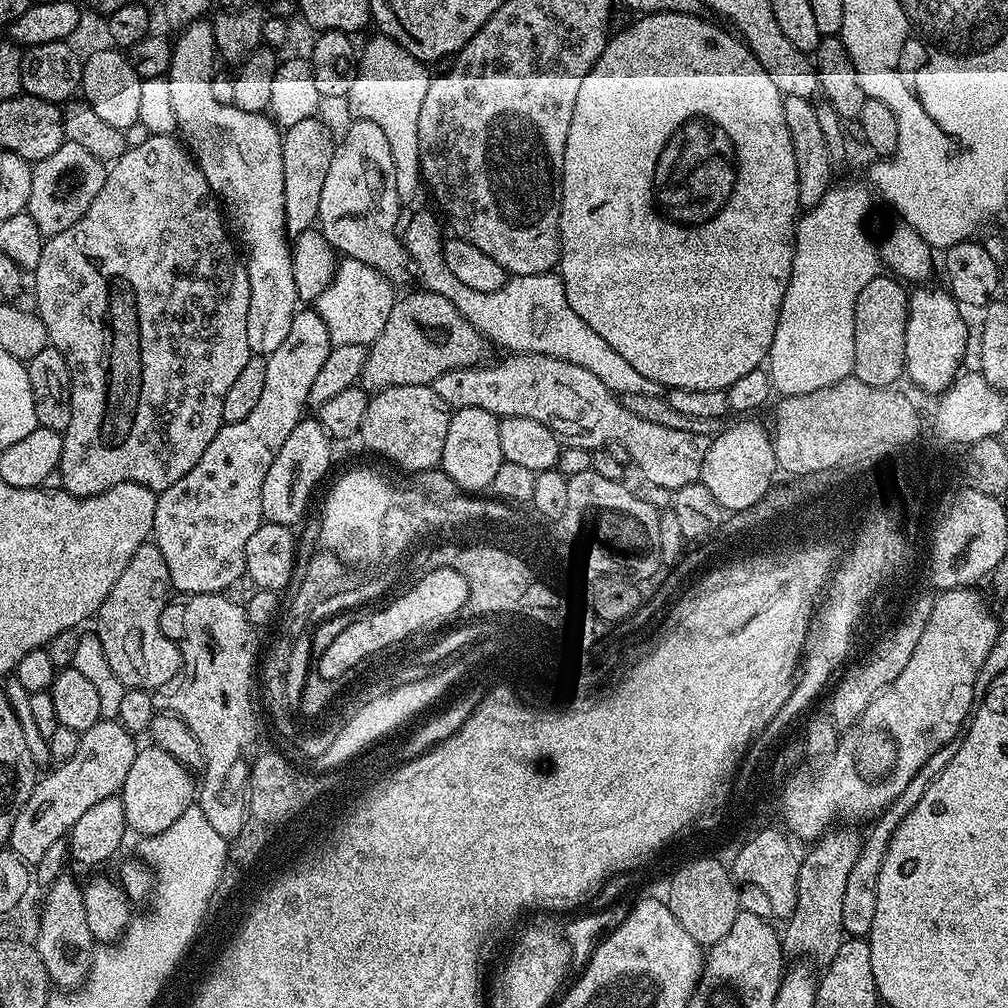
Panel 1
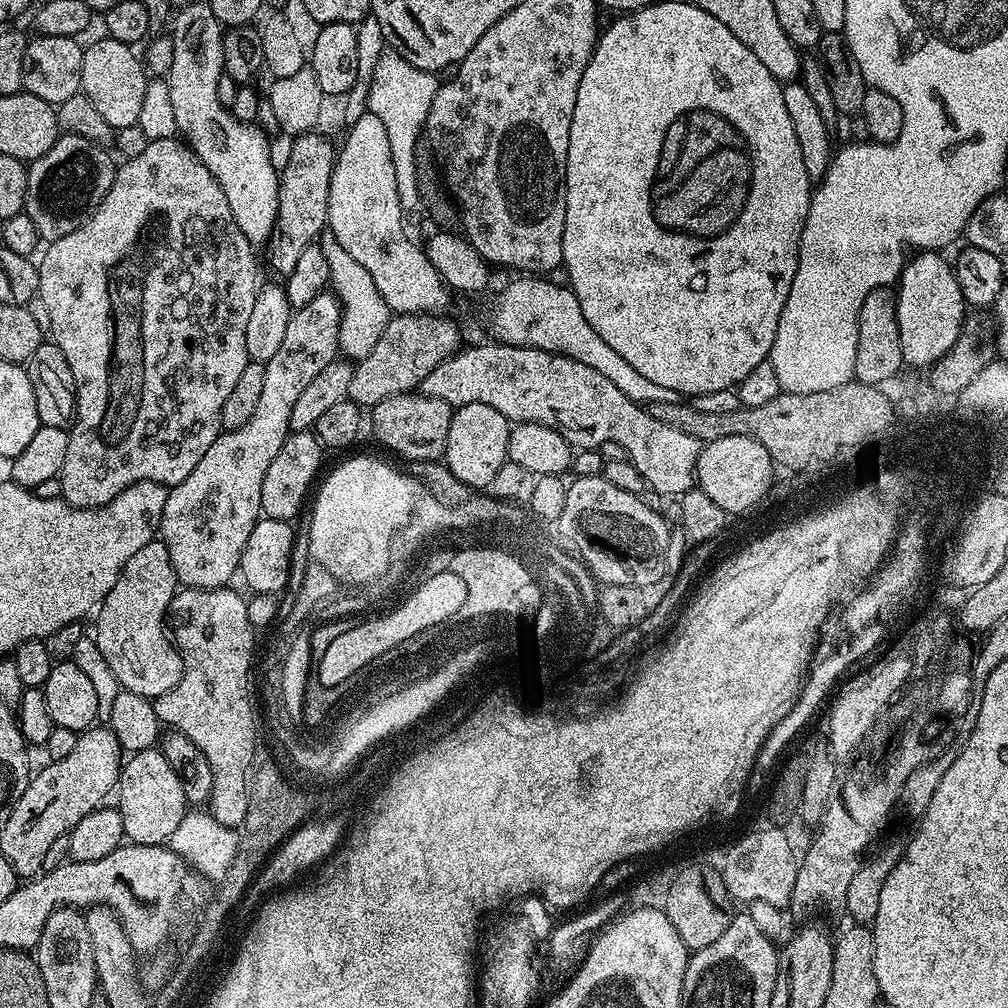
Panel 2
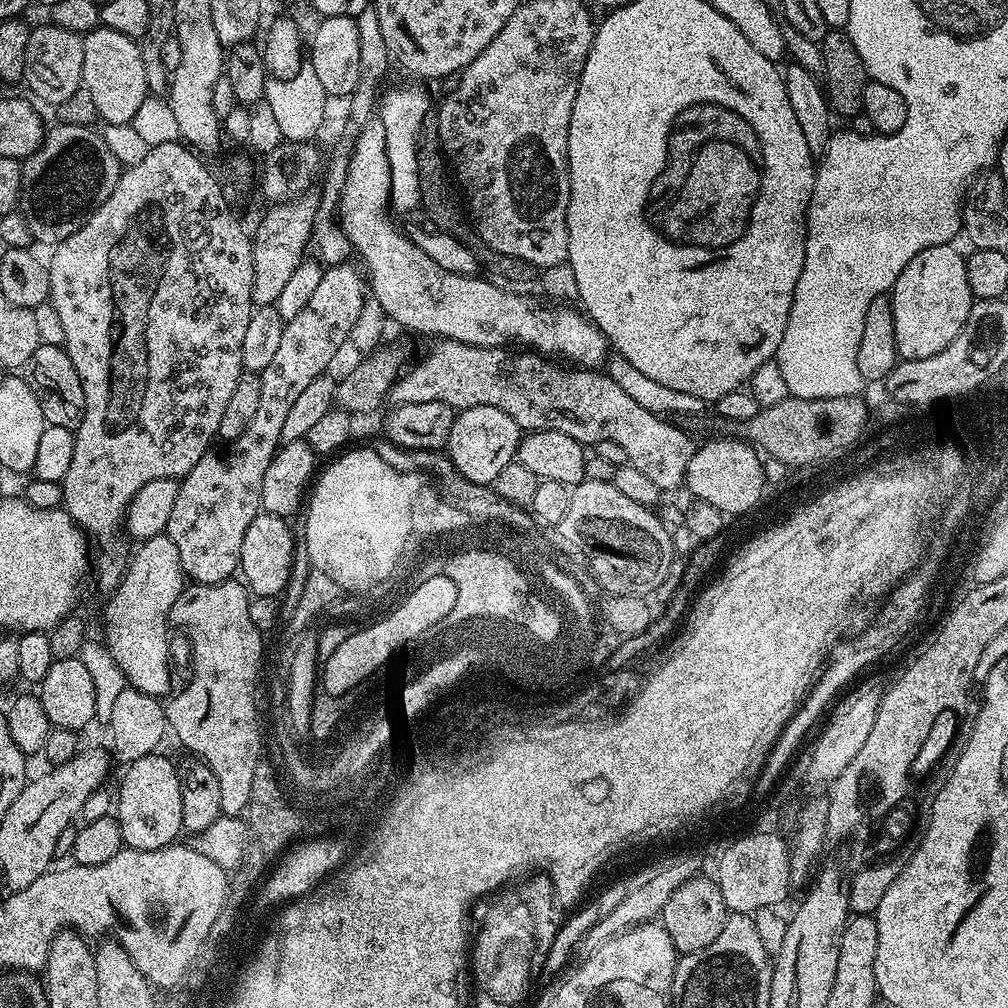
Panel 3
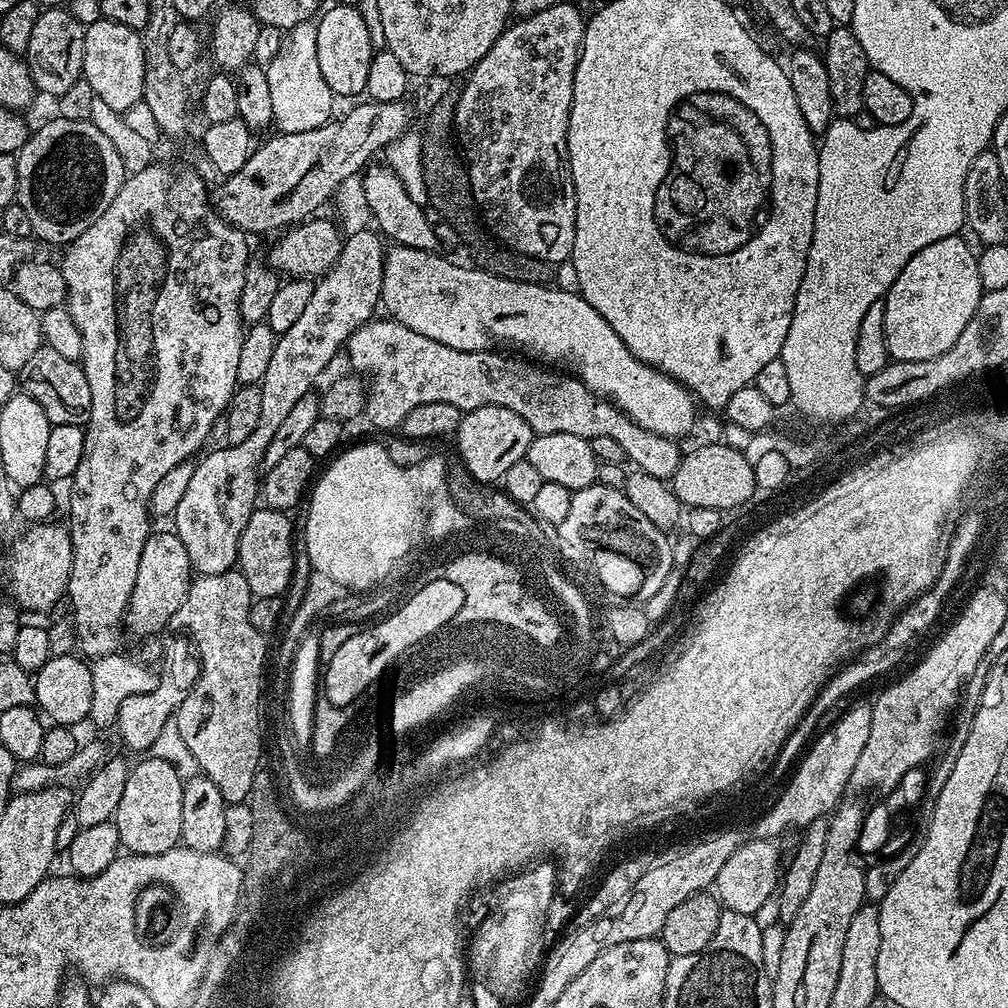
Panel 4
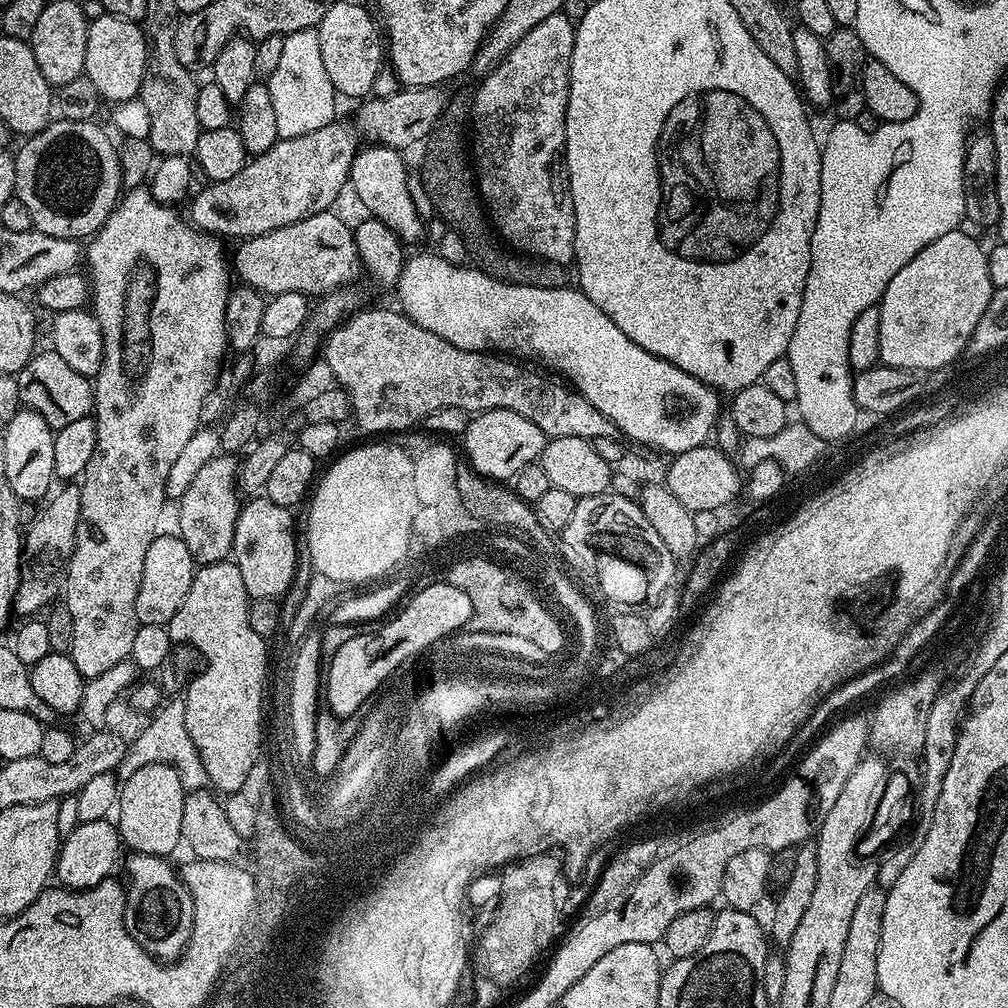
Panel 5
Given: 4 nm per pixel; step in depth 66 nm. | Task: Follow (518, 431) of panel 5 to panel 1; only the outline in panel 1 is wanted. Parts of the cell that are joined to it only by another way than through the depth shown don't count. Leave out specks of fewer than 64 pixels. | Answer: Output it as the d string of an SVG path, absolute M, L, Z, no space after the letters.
M457 408L452 412L450 430L446 430L446 446L442 446L439 467L443 468L457 489L468 494L480 494L491 489L494 474L504 461L502 446L498 442L499 425L497 416L486 410Z

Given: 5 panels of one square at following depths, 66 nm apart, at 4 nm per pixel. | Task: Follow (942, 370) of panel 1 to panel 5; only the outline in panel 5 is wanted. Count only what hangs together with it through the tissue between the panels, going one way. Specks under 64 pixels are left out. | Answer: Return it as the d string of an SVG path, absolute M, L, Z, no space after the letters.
M964 230L934 238L930 246L918 250L918 254L914 254L914 258L910 258L894 278L890 278L890 286L886 286L879 302L880 364L914 372L934 372L937 364L944 364L944 359L954 363L960 347L968 347L978 322L982 322L982 314L986 314L986 306L990 306L993 291L985 245L967 236Z

